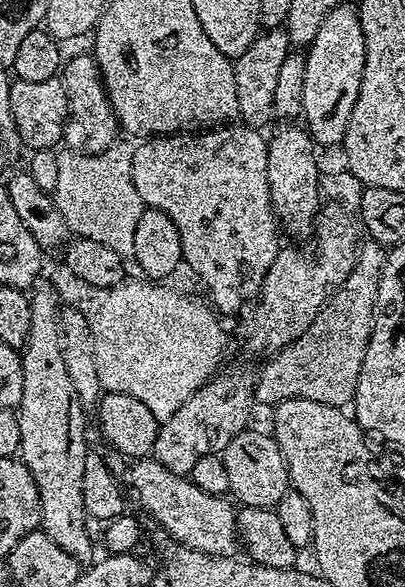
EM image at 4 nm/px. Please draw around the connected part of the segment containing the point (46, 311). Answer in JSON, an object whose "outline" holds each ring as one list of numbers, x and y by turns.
{"outline":[[39,282,34,285,29,297,32,326,28,330,26,345,20,349,24,390,16,409,20,422,18,450,21,461,26,464,39,488,41,531,46,532,56,546,68,550,79,565,86,566,96,556,95,541,90,540,85,528,84,494,80,494,80,482,84,482,84,458,88,451,88,416,64,366,58,292,52,285]]}

